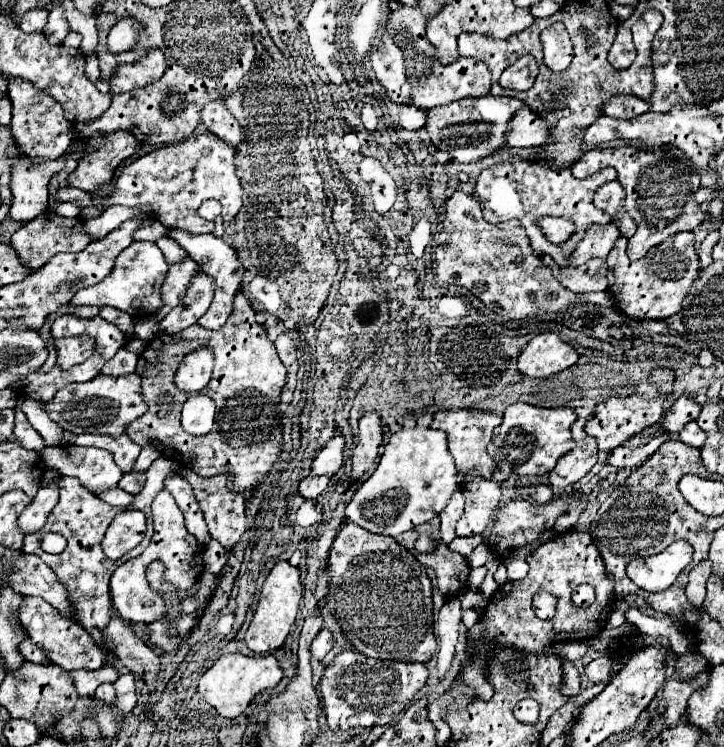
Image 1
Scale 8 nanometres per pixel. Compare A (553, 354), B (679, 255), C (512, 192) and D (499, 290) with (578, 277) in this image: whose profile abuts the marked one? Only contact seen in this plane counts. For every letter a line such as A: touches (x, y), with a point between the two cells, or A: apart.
A: apart
B: touches (606, 274)
C: touches (554, 260)
D: touches (562, 284)

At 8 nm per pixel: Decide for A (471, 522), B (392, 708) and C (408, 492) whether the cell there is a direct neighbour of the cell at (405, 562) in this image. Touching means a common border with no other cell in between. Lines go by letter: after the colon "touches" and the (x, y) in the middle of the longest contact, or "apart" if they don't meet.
A: apart
B: touches (386, 659)
C: touches (370, 531)

